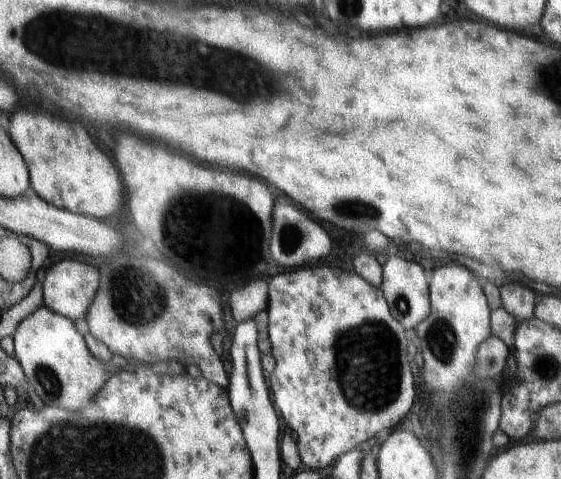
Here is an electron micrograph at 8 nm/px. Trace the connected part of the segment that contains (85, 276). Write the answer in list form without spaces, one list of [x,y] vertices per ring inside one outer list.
[[[65,259],[65,261],[57,262],[48,271],[43,285],[45,305],[77,322],[85,320],[89,315],[90,307],[94,304],[98,291],[102,287],[102,271],[90,263]]]

